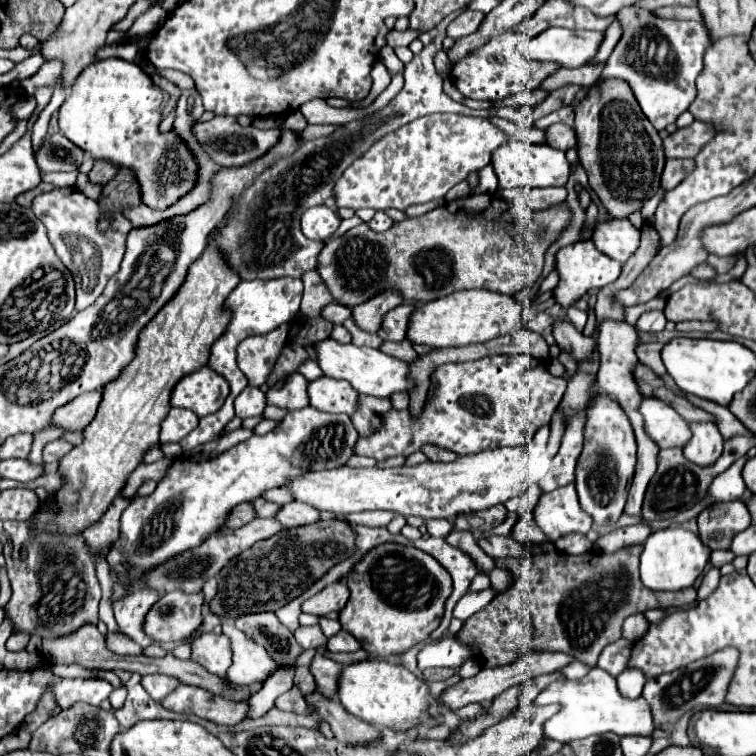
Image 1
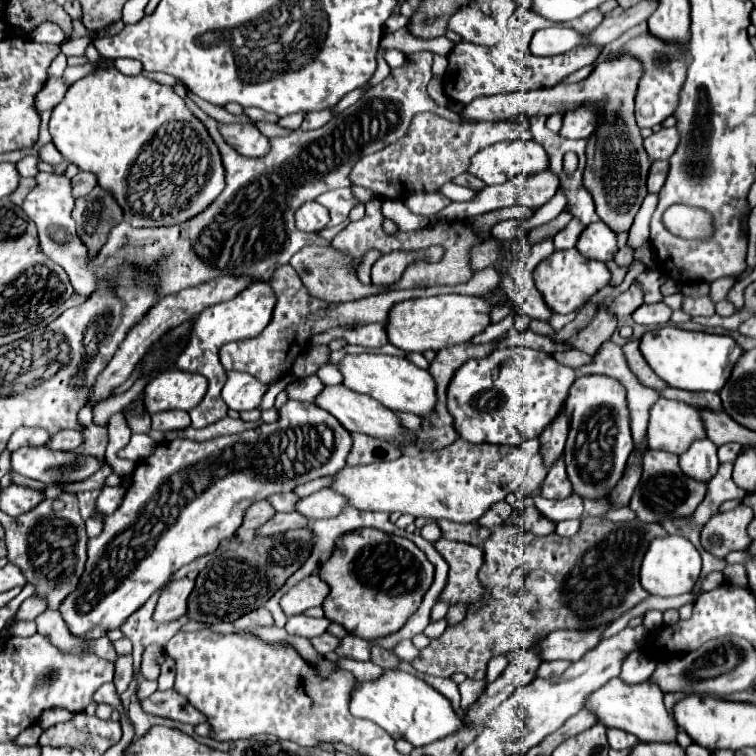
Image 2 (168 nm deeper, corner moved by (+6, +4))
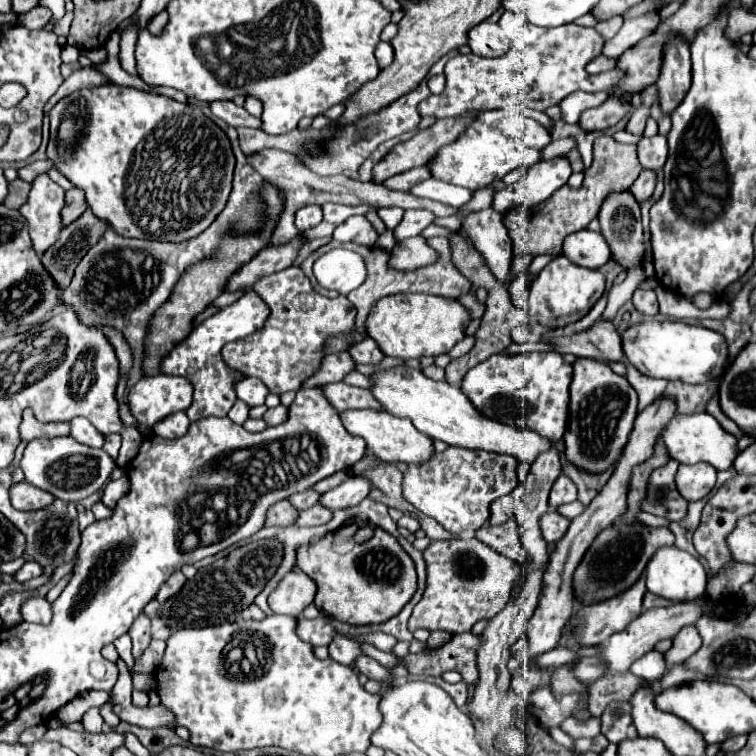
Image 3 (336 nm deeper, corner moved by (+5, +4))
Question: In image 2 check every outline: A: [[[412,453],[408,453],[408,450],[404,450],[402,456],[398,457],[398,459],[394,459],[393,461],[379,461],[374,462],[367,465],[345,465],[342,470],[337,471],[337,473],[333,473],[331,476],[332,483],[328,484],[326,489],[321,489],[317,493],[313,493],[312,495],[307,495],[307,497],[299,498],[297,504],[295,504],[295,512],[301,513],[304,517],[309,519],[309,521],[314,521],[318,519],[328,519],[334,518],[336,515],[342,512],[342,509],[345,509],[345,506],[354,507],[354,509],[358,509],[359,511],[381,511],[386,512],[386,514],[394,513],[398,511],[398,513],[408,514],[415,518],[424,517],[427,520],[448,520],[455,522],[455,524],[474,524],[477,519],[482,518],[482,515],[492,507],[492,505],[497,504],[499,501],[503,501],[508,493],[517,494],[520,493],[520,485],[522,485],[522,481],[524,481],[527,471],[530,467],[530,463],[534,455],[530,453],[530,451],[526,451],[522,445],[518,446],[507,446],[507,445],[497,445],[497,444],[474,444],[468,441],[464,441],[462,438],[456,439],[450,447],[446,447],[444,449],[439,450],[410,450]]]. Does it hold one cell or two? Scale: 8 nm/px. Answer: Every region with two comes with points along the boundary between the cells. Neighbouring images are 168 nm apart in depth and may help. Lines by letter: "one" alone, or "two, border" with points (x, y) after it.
A: two, border (326, 489), (340, 494), (345, 499), (347, 505)

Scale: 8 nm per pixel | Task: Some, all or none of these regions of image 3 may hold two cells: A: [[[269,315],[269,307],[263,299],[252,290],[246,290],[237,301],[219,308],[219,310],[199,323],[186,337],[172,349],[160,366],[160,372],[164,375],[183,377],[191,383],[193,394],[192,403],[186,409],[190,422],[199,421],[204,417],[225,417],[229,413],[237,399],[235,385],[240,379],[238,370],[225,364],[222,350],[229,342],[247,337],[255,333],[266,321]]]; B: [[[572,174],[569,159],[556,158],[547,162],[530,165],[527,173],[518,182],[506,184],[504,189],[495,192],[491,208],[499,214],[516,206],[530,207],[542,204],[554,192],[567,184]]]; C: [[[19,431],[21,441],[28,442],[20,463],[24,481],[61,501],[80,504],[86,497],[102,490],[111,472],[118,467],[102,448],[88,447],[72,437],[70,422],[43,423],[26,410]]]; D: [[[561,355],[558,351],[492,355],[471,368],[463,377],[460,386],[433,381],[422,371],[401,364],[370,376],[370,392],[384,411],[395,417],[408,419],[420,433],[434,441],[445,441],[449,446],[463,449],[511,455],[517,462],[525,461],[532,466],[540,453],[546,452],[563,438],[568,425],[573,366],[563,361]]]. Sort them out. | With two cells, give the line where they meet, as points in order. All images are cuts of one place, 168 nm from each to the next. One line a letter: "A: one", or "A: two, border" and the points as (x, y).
A: one
B: one
C: two, border (69, 435), (39, 437), (28, 442)
D: two, border (460, 386), (470, 402), (484, 416), (513, 427), (530, 428), (553, 443)

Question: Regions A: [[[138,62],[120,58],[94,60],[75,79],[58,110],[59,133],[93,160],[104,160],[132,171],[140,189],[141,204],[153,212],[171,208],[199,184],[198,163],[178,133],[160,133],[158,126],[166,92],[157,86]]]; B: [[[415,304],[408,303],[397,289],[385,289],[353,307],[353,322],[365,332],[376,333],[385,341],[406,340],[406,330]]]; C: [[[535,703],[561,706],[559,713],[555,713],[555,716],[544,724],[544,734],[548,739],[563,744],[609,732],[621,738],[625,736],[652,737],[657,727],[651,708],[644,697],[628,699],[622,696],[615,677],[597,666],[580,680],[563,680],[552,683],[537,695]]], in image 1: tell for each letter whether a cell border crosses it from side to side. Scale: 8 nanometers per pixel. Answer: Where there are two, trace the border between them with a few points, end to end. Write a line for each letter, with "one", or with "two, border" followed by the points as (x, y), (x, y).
A: one
B: two, border (405, 301), (392, 308), (381, 319), (376, 332)
C: one

